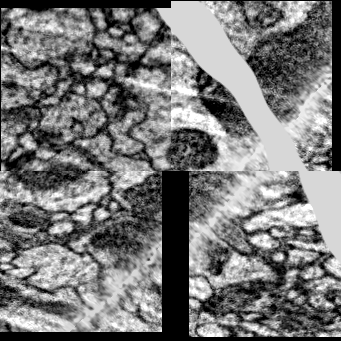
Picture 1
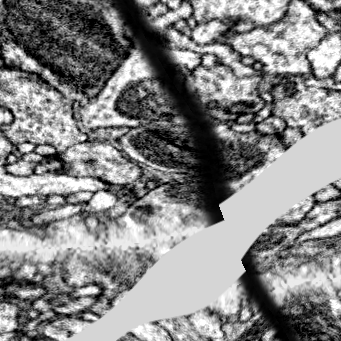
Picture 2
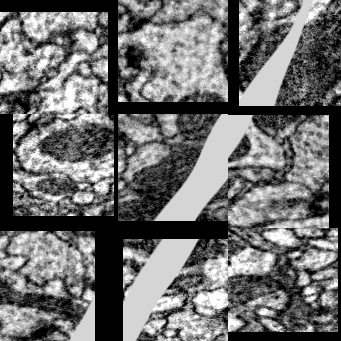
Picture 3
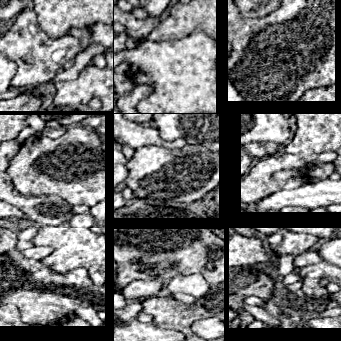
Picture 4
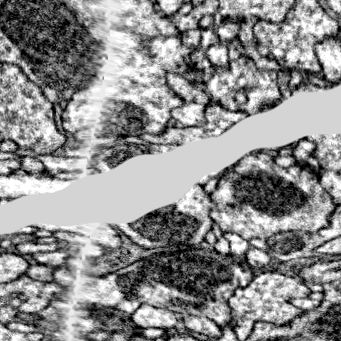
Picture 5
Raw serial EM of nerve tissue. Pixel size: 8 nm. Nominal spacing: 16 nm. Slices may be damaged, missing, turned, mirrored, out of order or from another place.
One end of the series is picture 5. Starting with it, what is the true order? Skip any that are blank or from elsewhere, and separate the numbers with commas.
5, 1, 4, 3, 2

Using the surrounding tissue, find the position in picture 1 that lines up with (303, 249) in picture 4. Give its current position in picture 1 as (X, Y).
(308, 264)

